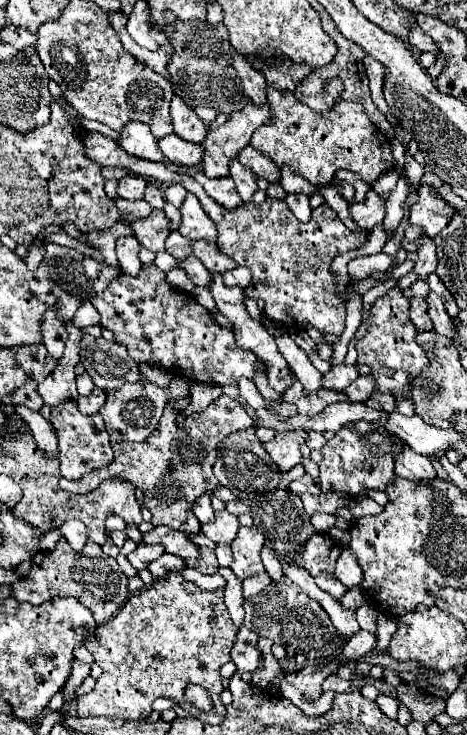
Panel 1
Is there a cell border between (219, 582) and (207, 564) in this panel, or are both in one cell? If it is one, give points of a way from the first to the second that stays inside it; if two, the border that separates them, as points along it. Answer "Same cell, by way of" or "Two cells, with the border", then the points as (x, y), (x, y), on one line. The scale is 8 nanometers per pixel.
Two cells, with the border (184, 568), (191, 570), (199, 570), (201, 572), (201, 575), (214, 575), (218, 573)

